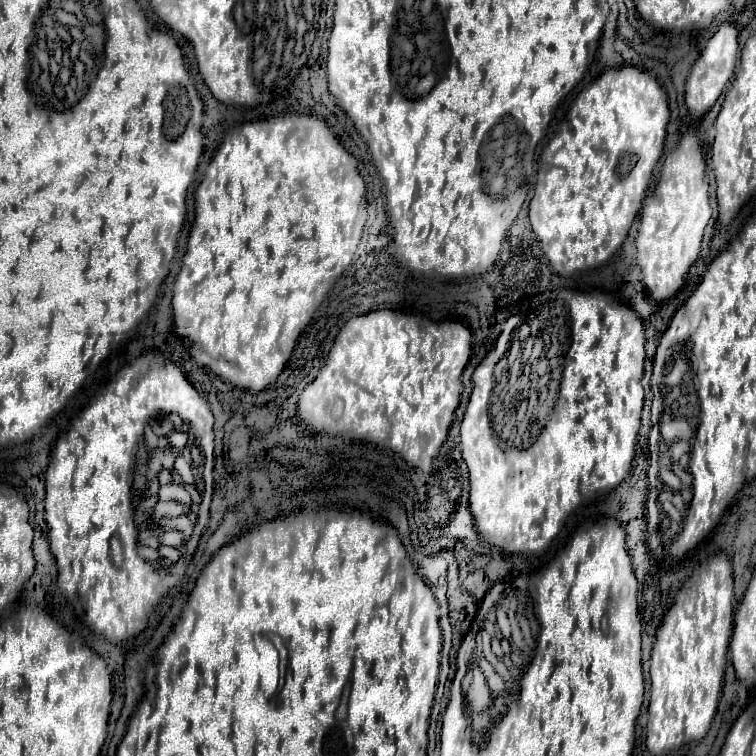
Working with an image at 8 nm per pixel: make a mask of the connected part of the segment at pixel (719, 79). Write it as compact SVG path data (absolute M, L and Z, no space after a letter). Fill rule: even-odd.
M721 23L715 31L715 35L707 41L705 49L701 51L699 59L693 63L691 67L691 73L689 73L689 79L687 79L687 95L685 95L685 101L687 101L687 107L689 107L689 113L693 119L705 115L713 103L717 101L717 97L721 95L723 87L727 85L727 81L731 79L733 71L735 71L735 59L737 59L737 51L739 51L739 43L737 43L737 27L733 23Z

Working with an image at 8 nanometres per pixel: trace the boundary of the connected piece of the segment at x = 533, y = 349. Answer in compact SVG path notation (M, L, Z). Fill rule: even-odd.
M569 289L543 291L543 293L533 295L529 299L529 303L517 315L511 315L505 321L495 347L473 371L473 391L469 397L465 417L461 421L461 453L469 467L469 479L471 479L469 503L471 503L473 515L475 515L479 537L485 543L491 543L507 553L521 553L521 555L529 555L529 553L547 549L551 545L551 541L555 539L555 535L561 531L569 513L581 503L581 494L593 497L597 492L611 491L627 477L627 473L631 469L633 455L635 455L635 443L637 443L637 433L639 433L639 423L641 423L643 371L645 371L645 327L643 327L643 321L637 317L633 307L615 301L607 293L601 293L601 291L573 293Z

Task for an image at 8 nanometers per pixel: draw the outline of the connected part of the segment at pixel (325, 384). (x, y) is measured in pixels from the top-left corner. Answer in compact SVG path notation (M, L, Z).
M387 305L375 307L365 315L359 315L351 321L347 321L341 331L335 337L335 343L327 355L327 361L323 365L323 369L319 371L319 375L315 377L313 383L309 383L305 387L305 391L301 393L299 399L299 415L301 415L301 425L307 431L327 431L333 435L347 435L349 439L361 439L361 441L371 441L371 443L379 443L383 449L387 451L395 451L399 453L411 467L417 467L425 473L431 471L431 461L437 455L437 451L441 449L443 441L447 439L447 431L453 423L453 411L457 409L459 397L461 397L461 373L467 365L467 361L471 358L471 341L473 333L470 327L461 320L445 320L434 321L421 313L407 313L407 311L397 311L391 309Z

